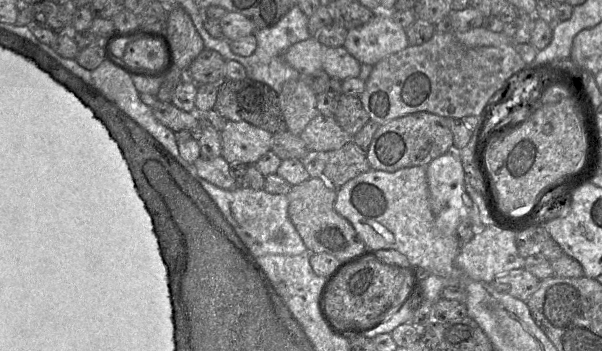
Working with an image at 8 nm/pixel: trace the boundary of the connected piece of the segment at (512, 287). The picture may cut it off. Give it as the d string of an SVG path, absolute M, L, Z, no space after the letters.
M524 268L512 269L499 275L490 283L498 292L527 301L537 290L540 280Z

